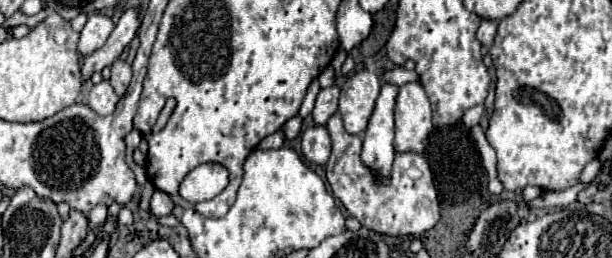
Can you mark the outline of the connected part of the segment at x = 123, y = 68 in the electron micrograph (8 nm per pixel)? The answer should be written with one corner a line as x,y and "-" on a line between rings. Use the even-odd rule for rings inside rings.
116,59
114,63
112,63
112,77
110,77
110,83
112,83
112,87
114,87
114,91
118,93
118,95
122,95
124,91
126,91
126,87
128,87
128,83
130,83
130,77
132,77
132,69
130,69
130,65
126,63
126,61
122,61
122,59

